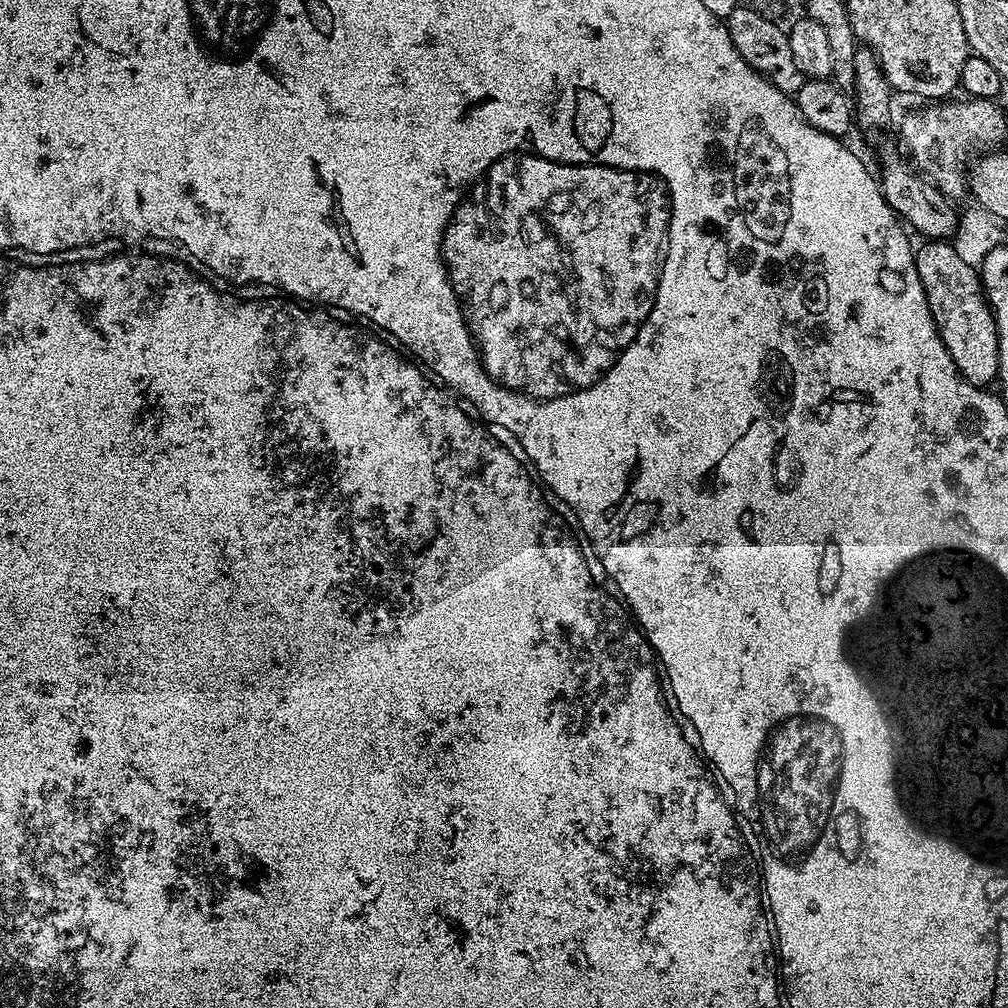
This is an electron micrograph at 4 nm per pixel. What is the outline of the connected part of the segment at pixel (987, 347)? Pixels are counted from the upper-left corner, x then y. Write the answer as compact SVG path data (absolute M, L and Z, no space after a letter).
M933 240L915 249L916 269L938 334L954 358L956 371L977 386L988 386L1000 375L996 316L984 296L978 268L958 254L952 242Z

